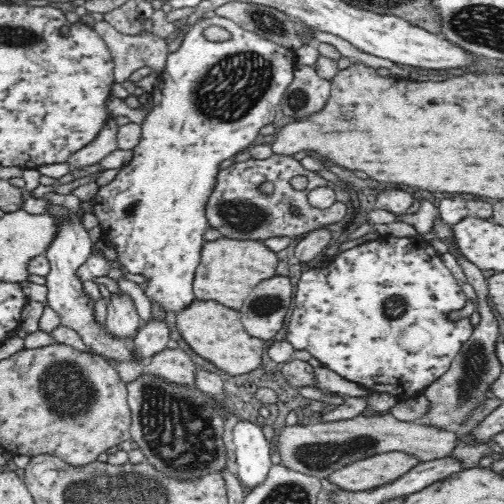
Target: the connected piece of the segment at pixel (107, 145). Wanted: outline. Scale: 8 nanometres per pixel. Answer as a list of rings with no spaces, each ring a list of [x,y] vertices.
[[[113,118],[100,130],[100,134],[96,136],[88,146],[84,146],[68,156],[66,164],[70,169],[83,168],[100,162],[102,158],[106,158],[108,154],[112,154],[117,148],[117,133],[119,126],[116,125]]]

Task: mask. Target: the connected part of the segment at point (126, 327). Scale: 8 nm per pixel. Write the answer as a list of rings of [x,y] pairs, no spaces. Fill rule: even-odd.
[[[119,288],[110,294],[104,323],[110,334],[120,338],[135,336],[141,326],[141,319],[133,299]]]

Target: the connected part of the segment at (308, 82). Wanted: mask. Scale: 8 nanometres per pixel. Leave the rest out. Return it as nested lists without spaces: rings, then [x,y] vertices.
[[[300,65],[279,105],[284,116],[304,120],[325,107],[332,90],[332,82],[317,76],[314,66]]]

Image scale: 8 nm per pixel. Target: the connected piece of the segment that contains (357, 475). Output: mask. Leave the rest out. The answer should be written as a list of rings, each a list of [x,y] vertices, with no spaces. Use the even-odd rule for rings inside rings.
[[[382,452],[336,470],[329,480],[344,491],[368,491],[400,480],[418,463],[419,458],[407,452]]]

